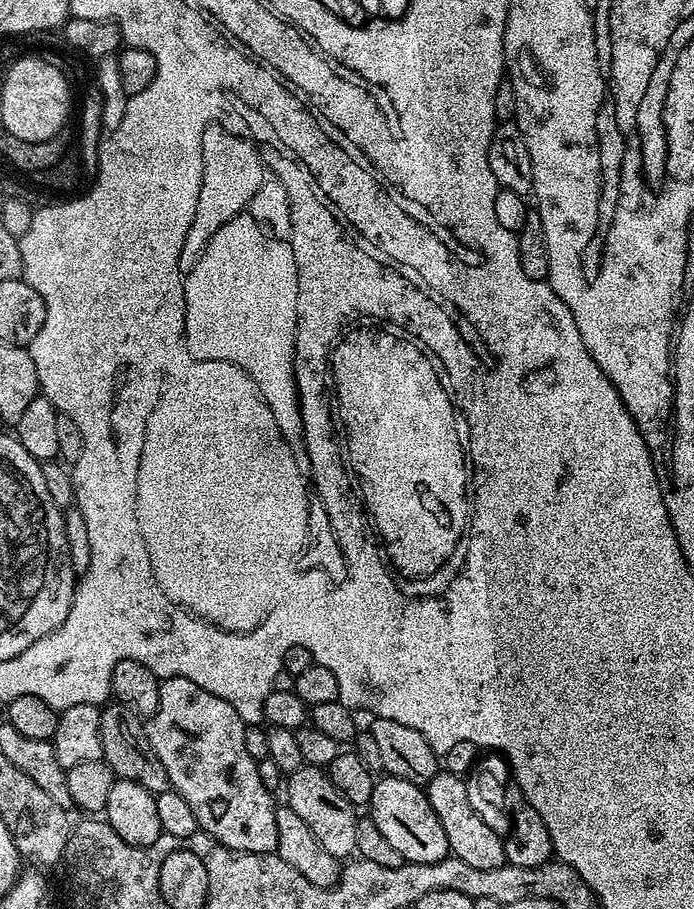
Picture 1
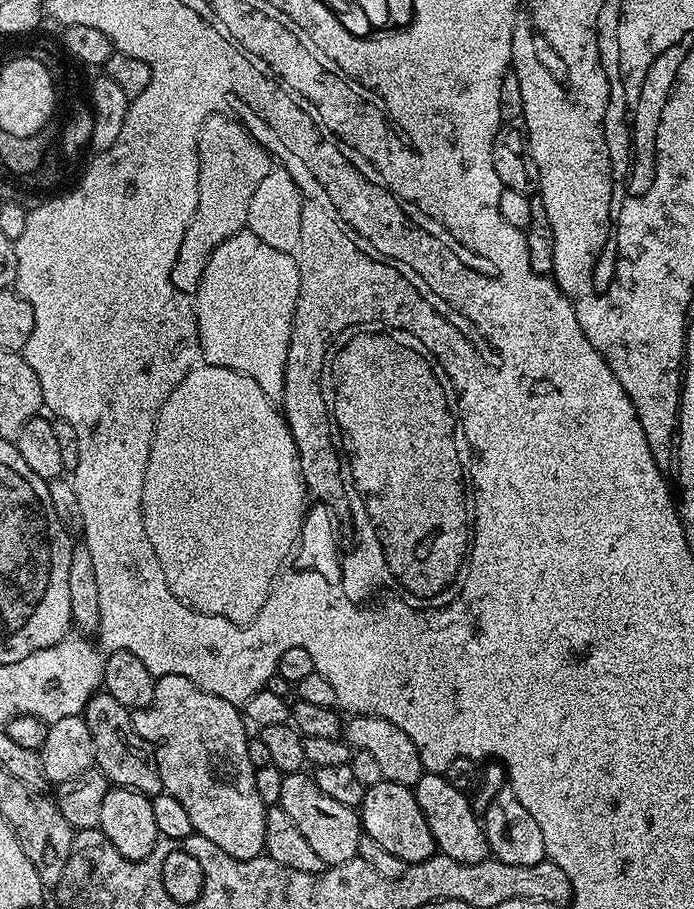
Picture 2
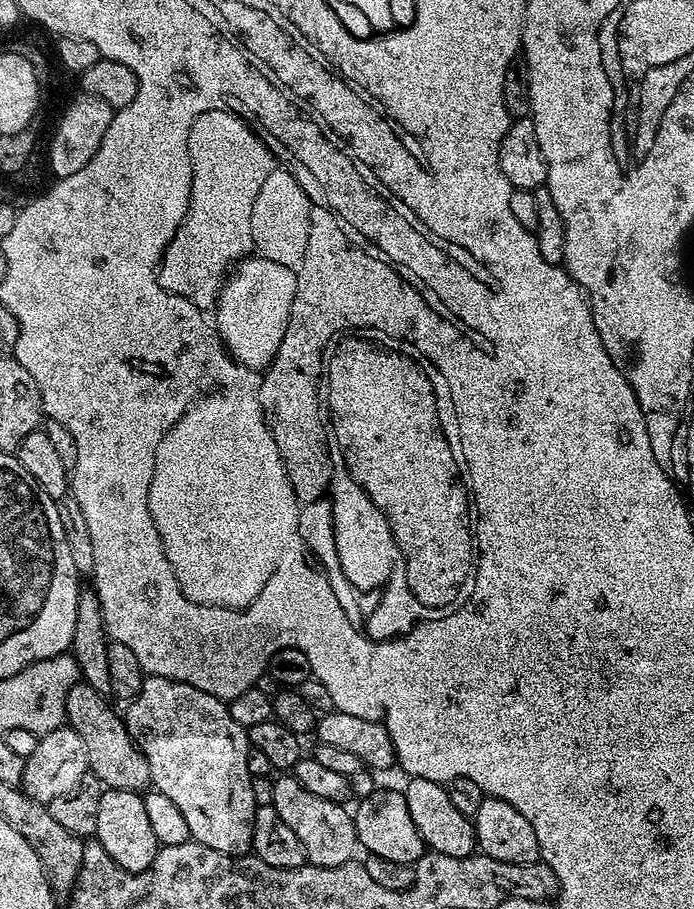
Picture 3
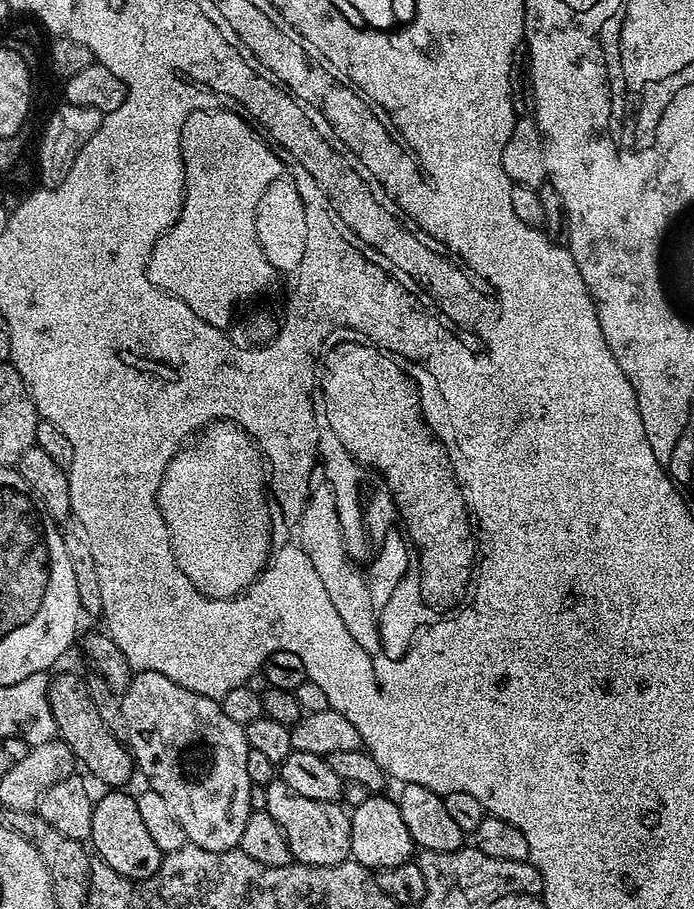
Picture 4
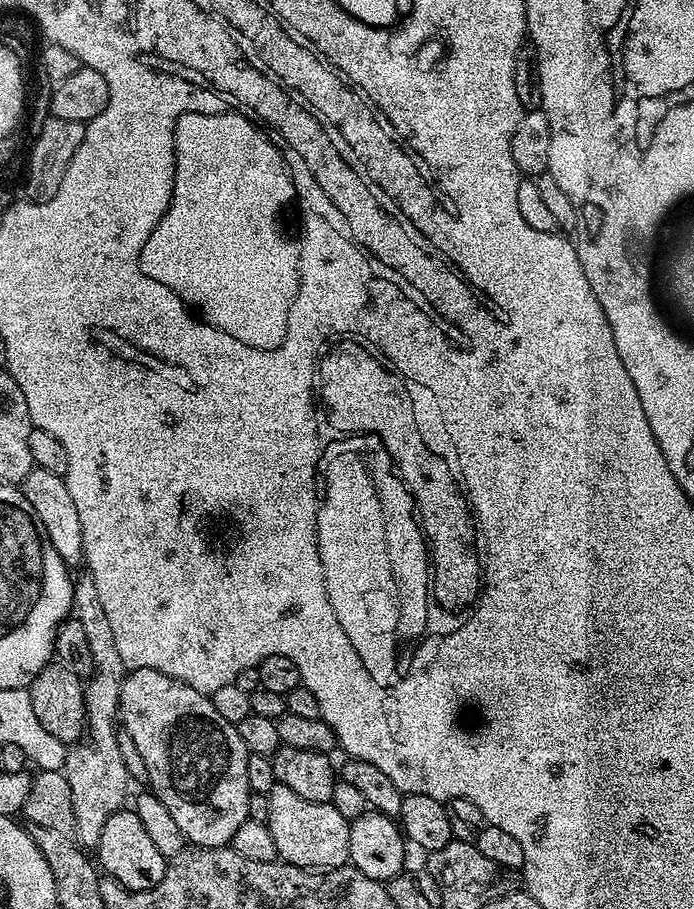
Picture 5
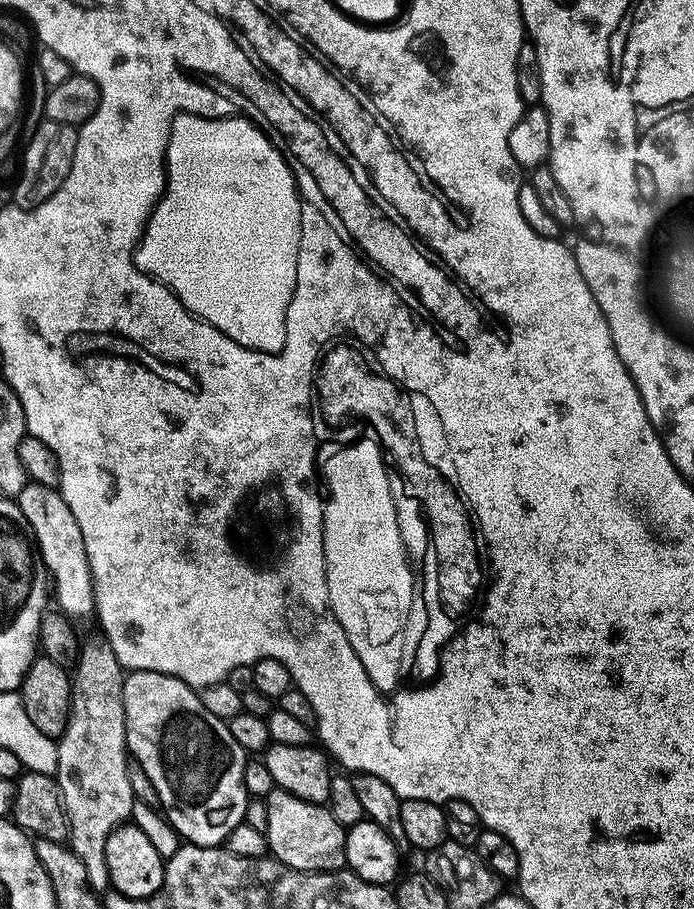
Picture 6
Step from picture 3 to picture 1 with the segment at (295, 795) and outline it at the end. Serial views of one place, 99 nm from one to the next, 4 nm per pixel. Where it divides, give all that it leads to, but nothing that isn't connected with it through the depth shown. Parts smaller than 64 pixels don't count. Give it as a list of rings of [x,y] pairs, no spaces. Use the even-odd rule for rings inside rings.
[[[305,764],[303,768],[287,777],[286,792],[287,788],[287,807],[292,808],[294,814],[298,814],[302,822],[306,822],[306,826],[310,826],[310,834],[318,838],[318,846],[338,858],[351,857],[356,852],[354,830],[358,819],[357,809],[337,790],[334,782],[330,782],[327,771],[312,764]]]

